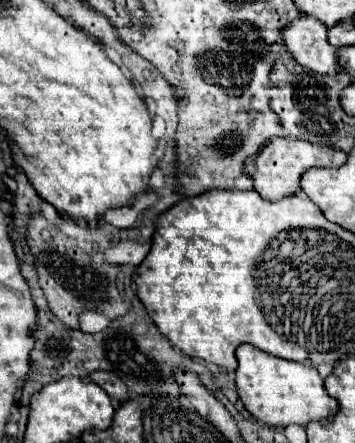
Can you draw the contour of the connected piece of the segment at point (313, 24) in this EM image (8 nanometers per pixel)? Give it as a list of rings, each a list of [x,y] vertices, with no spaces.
[[[302,16],[290,22],[284,30],[284,42],[298,64],[324,76],[338,74],[338,48],[328,44],[328,28],[320,20]]]

